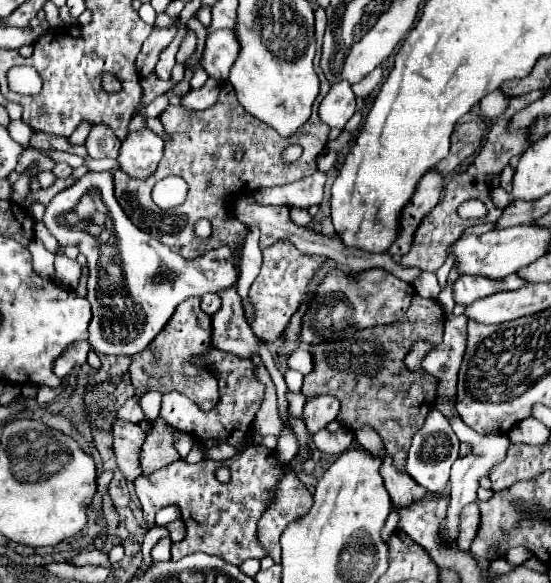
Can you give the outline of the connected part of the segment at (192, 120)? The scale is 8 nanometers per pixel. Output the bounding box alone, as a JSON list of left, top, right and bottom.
[113,77,331,259]

